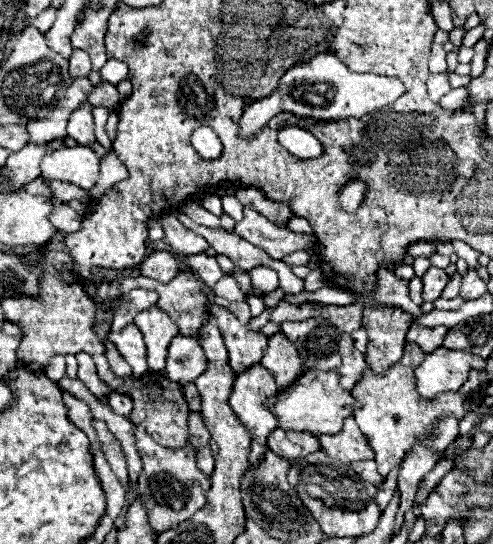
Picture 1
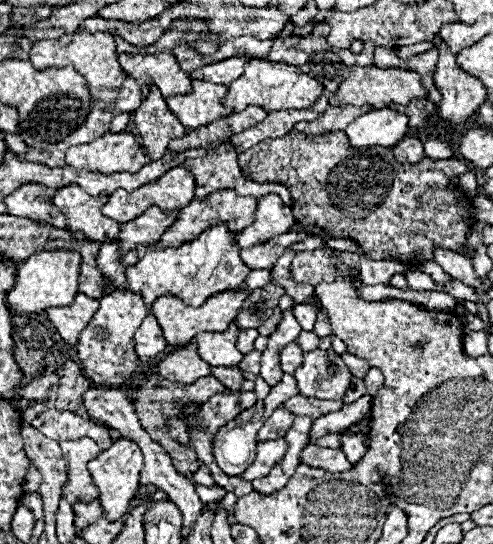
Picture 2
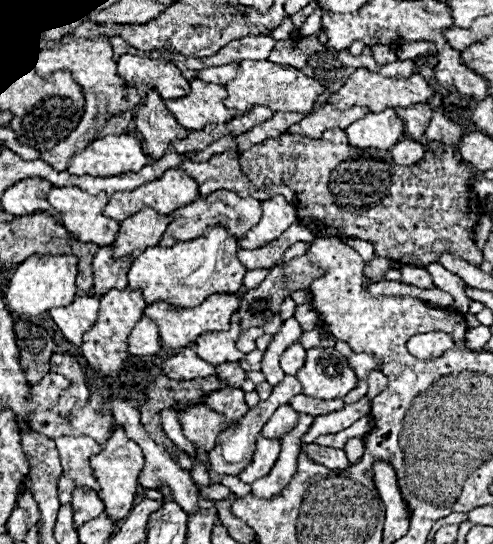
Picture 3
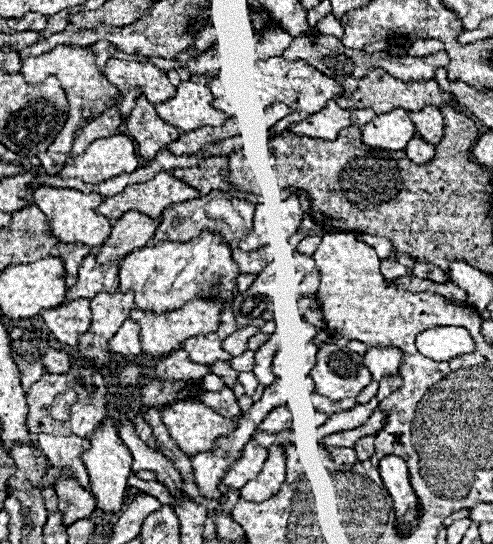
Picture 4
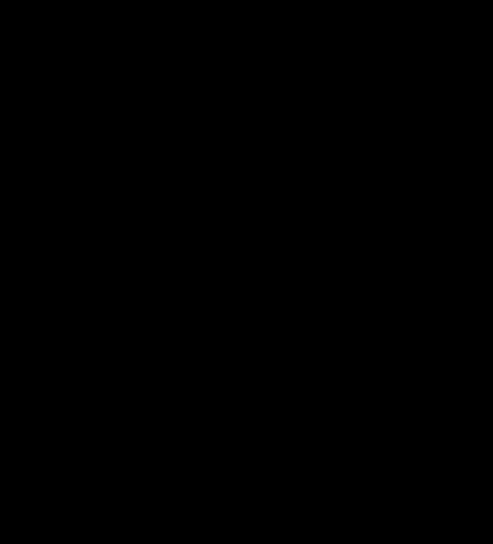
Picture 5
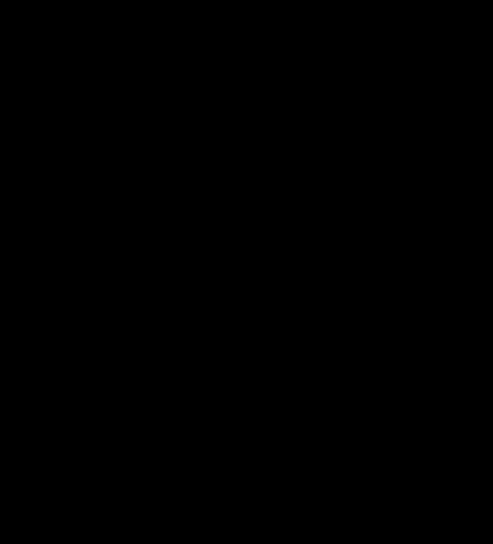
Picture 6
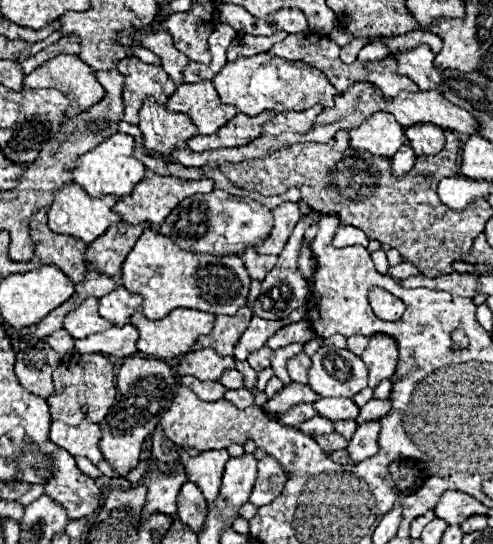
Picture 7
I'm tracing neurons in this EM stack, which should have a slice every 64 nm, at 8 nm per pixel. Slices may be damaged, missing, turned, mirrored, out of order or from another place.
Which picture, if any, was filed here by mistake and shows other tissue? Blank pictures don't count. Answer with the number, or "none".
1

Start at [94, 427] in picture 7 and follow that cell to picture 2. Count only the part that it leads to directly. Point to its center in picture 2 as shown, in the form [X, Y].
[77, 454]

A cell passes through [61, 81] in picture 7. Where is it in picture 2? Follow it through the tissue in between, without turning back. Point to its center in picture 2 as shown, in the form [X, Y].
[94, 56]

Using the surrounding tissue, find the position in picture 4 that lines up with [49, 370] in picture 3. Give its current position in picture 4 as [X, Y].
[40, 371]

